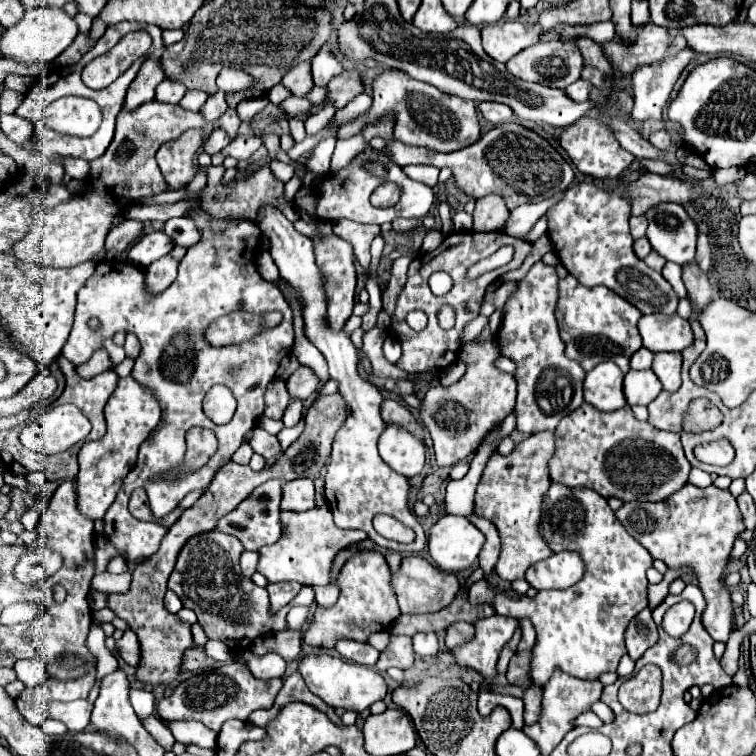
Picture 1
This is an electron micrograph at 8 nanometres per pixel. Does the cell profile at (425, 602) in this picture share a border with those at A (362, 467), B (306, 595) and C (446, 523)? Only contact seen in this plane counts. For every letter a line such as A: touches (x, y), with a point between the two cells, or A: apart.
A: touches (412, 553)
B: apart
C: touches (438, 567)

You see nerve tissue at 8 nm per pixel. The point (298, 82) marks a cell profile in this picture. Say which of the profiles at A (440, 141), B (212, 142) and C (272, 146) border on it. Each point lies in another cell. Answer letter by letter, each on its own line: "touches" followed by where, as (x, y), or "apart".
A: apart
B: apart
C: apart

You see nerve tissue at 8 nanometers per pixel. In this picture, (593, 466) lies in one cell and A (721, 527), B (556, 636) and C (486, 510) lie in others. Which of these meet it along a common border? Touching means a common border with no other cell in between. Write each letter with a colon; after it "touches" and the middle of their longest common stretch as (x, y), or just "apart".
A: touches (657, 500)
B: touches (580, 486)
C: touches (550, 457)

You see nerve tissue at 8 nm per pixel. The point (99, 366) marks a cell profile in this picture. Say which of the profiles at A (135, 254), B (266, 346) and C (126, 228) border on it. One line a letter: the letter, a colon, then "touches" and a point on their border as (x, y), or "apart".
A: apart
B: touches (89, 358)
C: apart

